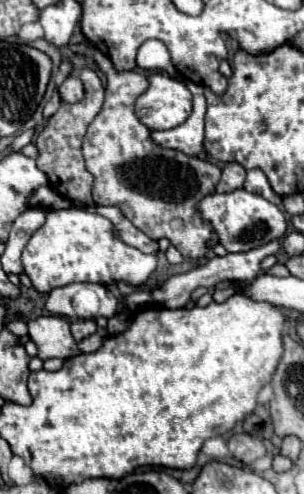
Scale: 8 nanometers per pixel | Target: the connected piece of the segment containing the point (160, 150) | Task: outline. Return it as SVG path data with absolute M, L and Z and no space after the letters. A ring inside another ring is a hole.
M77 23L75 31L73 31L73 37L69 41L69 49L83 57L89 57L97 63L97 67L105 73L107 77L107 87L105 87L105 103L103 103L103 109L99 111L99 115L93 119L93 123L89 125L87 129L87 135L83 139L83 157L85 157L85 165L87 165L87 171L95 177L93 181L93 199L97 205L113 205L113 207L119 207L121 213L137 227L141 229L147 237L159 241L159 239L169 239L171 245L185 257L185 259L199 259L207 253L207 239L211 237L211 225L203 223L201 217L197 219L199 211L197 211L197 205L199 201L213 193L215 191L215 185L219 183L219 177L221 177L221 169L205 159L199 159L199 157L189 157L181 151L175 151L175 149L165 149L165 147L159 147L153 139L151 139L151 133L149 129L139 123L139 119L135 117L133 113L133 103L135 99L145 91L147 87L147 77L137 73L137 71L115 71L111 61L99 51L99 49L93 49L85 37L81 35L81 23Z

